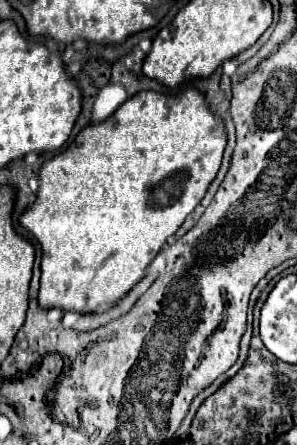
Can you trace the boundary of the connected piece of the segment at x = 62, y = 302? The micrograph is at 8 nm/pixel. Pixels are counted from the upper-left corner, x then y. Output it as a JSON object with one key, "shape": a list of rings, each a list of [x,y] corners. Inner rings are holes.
{"shape":[[[189,85],[177,95],[139,91],[105,121],[89,123],[65,151],[45,161],[39,171],[37,201],[19,219],[43,249],[41,307],[93,313],[125,297],[143,279],[147,265],[167,239],[177,233],[187,215],[201,203],[219,171],[225,145],[223,119],[209,109],[205,95]]]}

